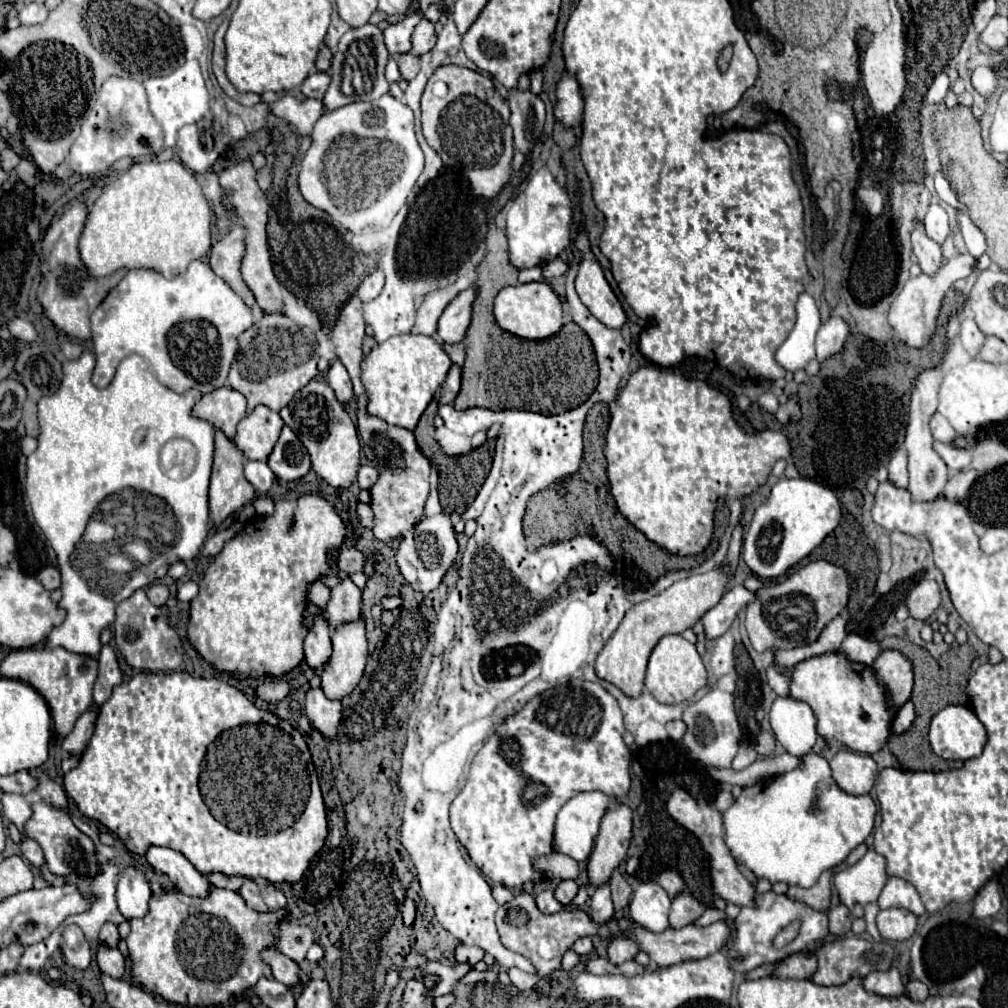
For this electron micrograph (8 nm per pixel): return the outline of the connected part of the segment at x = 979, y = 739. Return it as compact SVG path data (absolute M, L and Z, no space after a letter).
M948 705L930 723L930 745L942 759L966 761L980 757L988 735L976 713L966 705Z

